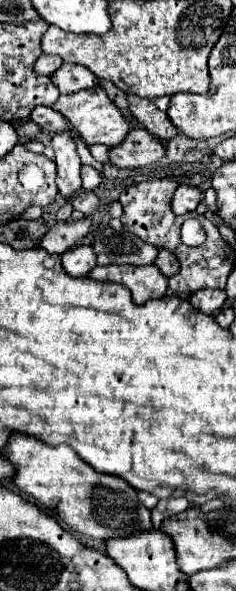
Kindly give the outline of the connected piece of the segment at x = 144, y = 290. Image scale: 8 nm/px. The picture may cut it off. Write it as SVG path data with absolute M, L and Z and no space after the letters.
M105 265L95 267L89 277L95 281L119 281L133 293L133 301L137 305L143 305L145 301L163 297L167 293L167 277L159 273L157 265Z

